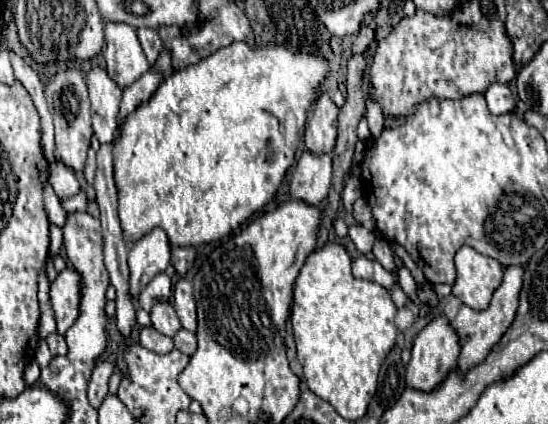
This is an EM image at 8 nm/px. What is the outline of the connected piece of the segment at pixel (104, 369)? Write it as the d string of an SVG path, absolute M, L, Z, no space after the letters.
M99 360L93 368L93 374L91 374L91 380L89 380L89 402L93 408L99 408L103 398L107 396L107 382L109 382L109 376L113 372L113 364L111 362L105 362L105 360Z

